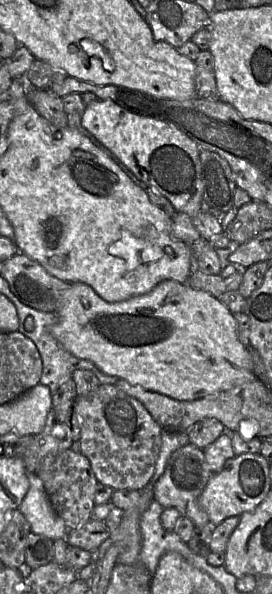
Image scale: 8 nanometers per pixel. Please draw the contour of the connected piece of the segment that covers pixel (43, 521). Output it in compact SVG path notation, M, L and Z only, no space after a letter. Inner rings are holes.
M28 473L29 489L19 510L28 521L31 532L46 536L51 540L65 538L68 529L64 521L53 509L42 480L36 473Z

